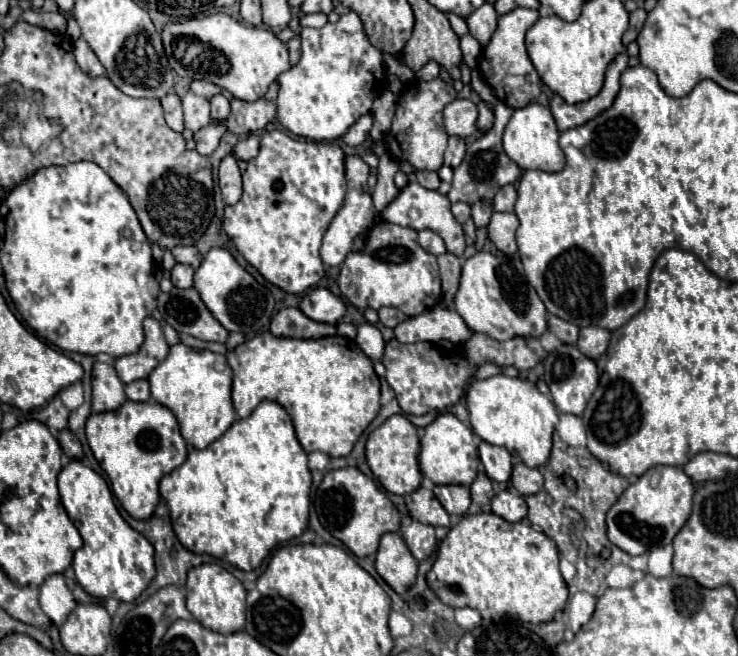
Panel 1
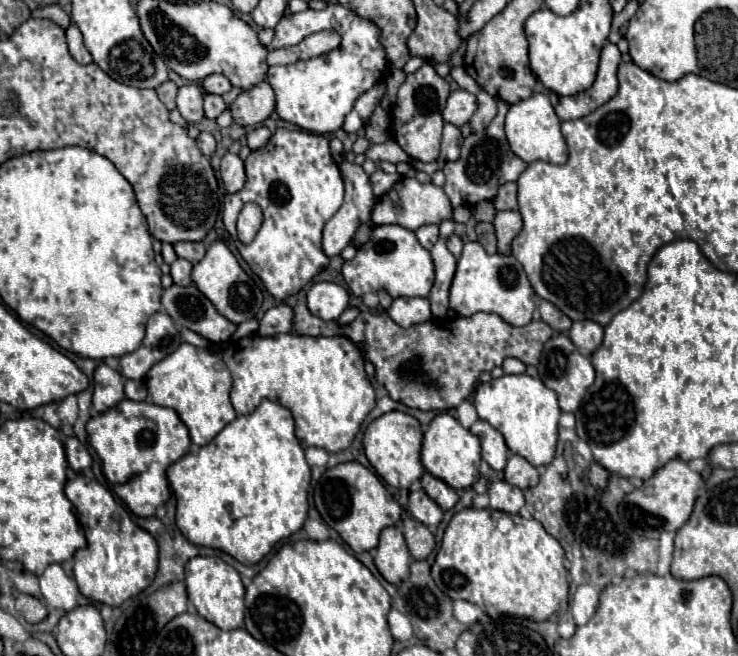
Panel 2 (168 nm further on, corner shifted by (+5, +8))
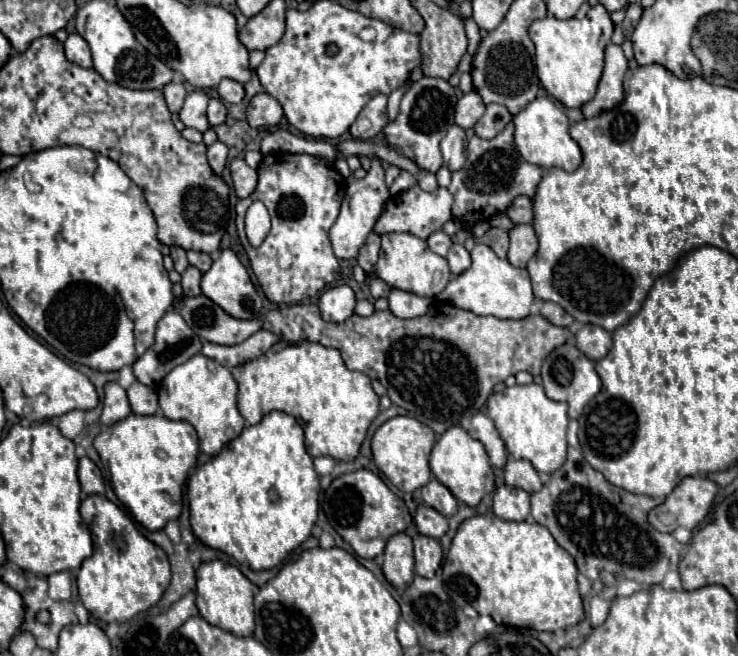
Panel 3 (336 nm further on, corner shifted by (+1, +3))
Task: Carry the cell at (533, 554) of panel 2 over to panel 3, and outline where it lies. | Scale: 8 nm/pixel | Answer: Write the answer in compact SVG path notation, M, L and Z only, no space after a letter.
M476 515L466 519L444 561L444 589L452 601L460 607L472 605L480 615L490 615L498 625L510 625L534 631L558 631L578 625L584 619L582 597L578 593L576 563L568 551L564 551L544 525L530 521L504 521L500 517Z

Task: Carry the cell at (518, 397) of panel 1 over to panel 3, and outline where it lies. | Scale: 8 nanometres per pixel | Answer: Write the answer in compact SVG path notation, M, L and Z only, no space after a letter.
M514 385L502 393L494 393L488 399L488 415L496 423L498 435L504 441L508 453L514 459L526 459L538 473L554 473L566 459L566 429L568 429L568 405L546 397L544 387Z

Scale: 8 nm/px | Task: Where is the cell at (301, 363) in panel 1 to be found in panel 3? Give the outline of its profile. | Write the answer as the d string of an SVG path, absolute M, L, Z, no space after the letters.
M306 341L300 345L286 345L280 351L268 351L266 355L254 361L234 367L232 375L238 383L238 409L242 417L250 425L260 423L262 417L270 411L284 411L300 419L306 433L306 451L312 457L328 455L336 461L354 461L362 441L366 439L370 423L380 411L380 399L372 389L370 377L366 377L360 371L350 371L334 347L324 347L320 343Z

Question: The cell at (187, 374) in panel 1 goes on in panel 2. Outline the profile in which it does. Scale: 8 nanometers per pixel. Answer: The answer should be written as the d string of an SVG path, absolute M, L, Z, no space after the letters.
M182 342L172 354L156 362L146 374L146 386L150 400L158 406L168 406L178 412L180 420L186 424L194 444L208 444L228 422L236 418L236 410L230 402L232 376L218 352L208 348L198 348Z

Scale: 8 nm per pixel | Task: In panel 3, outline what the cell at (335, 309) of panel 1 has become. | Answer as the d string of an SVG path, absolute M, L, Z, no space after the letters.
M348 285L330 287L322 293L318 307L320 307L320 315L324 321L342 323L344 319L348 319L354 313L354 307L356 307L354 291Z

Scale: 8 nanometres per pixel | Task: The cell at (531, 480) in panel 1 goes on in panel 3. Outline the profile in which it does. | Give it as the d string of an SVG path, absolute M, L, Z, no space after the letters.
M508 459L504 467L504 483L512 487L520 487L528 493L540 491L542 487L542 481L534 471L534 467L528 461L516 461L516 459Z

